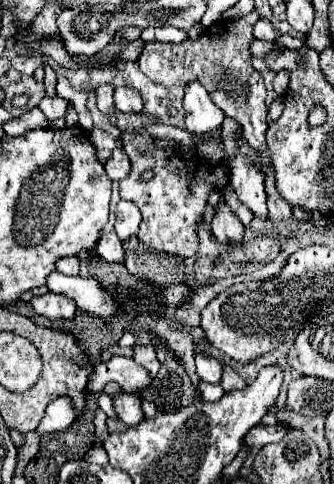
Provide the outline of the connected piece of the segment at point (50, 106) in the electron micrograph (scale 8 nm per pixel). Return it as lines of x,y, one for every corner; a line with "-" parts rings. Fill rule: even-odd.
42,98
42,102
38,104
38,108
44,112
44,116
48,120
56,120
56,118
64,118
66,108
68,108
68,100
64,98

